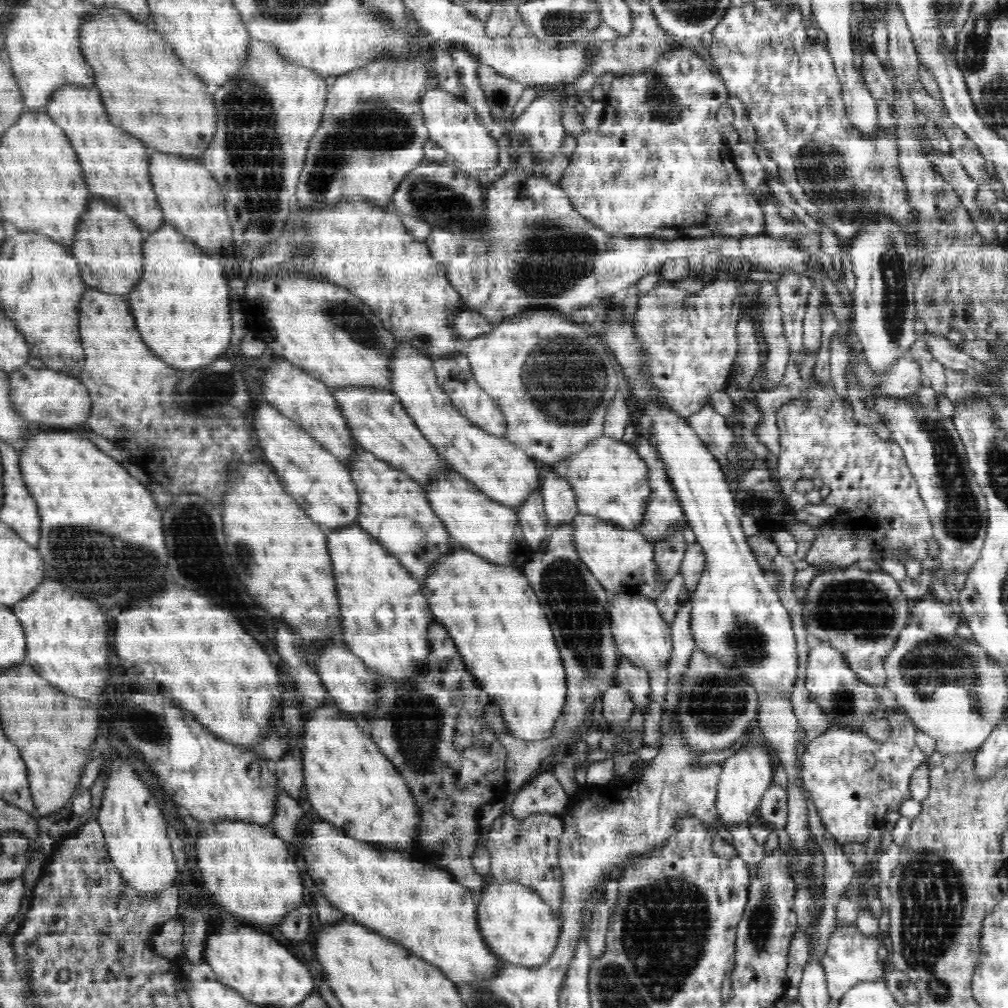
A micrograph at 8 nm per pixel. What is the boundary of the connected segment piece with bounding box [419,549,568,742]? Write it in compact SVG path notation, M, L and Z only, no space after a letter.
M456 549L450 555L444 555L431 568L426 580L419 583L422 590L428 590L425 596L434 622L448 628L464 665L468 664L468 672L476 676L476 685L485 690L493 706L502 710L509 732L527 741L547 739L564 712L567 677L551 625L523 571L516 567L497 566L469 549Z

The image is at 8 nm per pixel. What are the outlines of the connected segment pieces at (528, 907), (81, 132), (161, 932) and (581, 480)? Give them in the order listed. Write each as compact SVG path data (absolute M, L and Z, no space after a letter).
M512 881L492 883L478 895L479 931L501 960L518 966L539 967L548 962L559 943L562 922L538 892Z
M95 86L60 87L41 111L51 116L71 141L92 196L126 213L132 223L145 234L156 232L164 226L163 212L148 173L151 151L137 137L128 136L125 130L120 130L111 123Z
M177 917L169 922L166 922L152 932L150 936L150 944L154 951L162 957L166 957L174 961L184 951L184 926L181 920Z
M603 434L582 452L576 452L562 462L552 463L546 470L555 472L570 483L576 494L578 512L582 515L635 531L646 519L647 504L651 502L654 490L647 479L647 464L636 450L632 450L630 443Z

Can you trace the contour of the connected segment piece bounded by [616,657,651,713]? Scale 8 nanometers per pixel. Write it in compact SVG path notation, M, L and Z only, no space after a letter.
M625 657L620 658L620 668L616 668L616 681L620 682L618 687L630 693L633 702L642 706L642 712L646 710L650 702L648 695L651 693L650 677L648 672L637 668Z

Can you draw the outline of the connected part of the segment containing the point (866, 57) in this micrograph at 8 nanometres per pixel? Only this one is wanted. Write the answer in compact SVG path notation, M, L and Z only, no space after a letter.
M870 51L866 52L862 56L861 70L863 70L863 80L872 97L889 100L893 109L894 83L884 71L878 57Z

